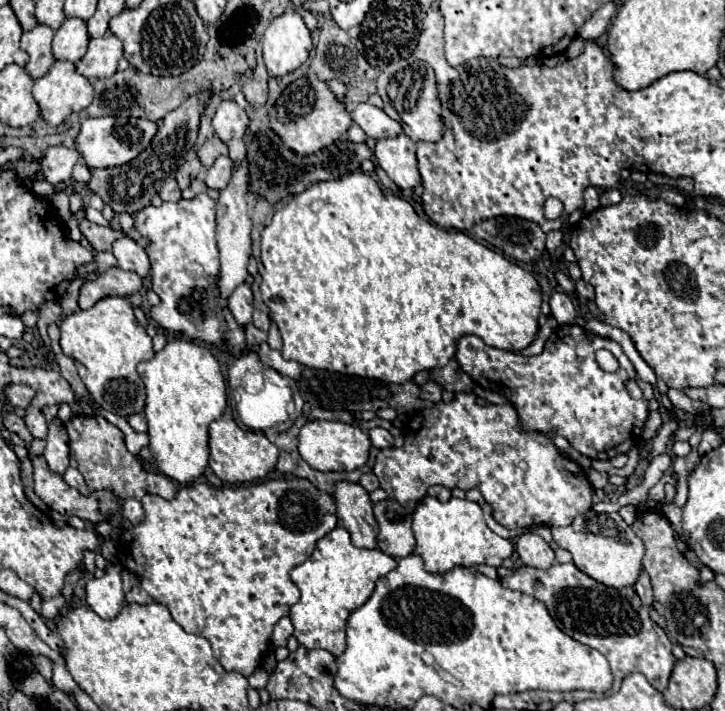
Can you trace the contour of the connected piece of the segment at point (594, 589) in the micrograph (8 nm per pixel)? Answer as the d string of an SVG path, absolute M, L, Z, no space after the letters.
M554 563L550 569L534 569L534 567L520 567L514 575L502 577L500 583L512 591L520 591L532 595L548 607L550 617L574 641L588 645L600 651L606 659L610 659L614 685L612 693L620 689L620 683L630 673L642 673L648 683L664 691L674 669L674 655L672 655L672 641L652 619L648 607L640 601L632 587L606 587L586 573L582 573L574 563Z

